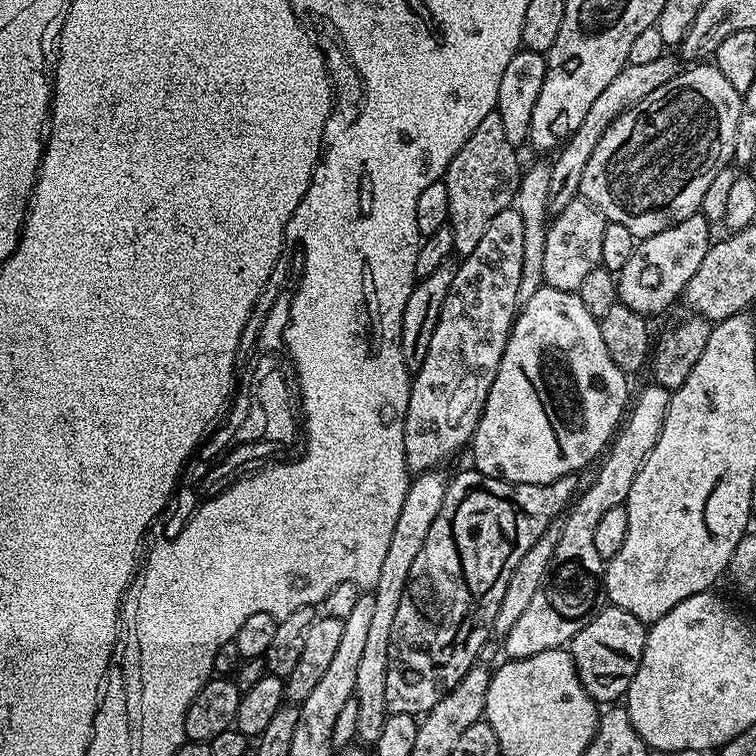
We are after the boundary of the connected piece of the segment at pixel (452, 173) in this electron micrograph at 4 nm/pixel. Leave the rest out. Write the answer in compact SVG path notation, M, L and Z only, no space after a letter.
M493 110L484 114L482 122L478 122L474 134L470 134L466 138L466 142L461 144L458 154L454 154L442 179L446 186L446 194L450 194L448 221L454 234L454 252L457 257L463 258L474 254L478 242L486 235L490 221L497 214L502 214L502 210L513 207L522 177L522 165L520 166L516 152L517 149L506 138L506 130L502 128L502 118Z

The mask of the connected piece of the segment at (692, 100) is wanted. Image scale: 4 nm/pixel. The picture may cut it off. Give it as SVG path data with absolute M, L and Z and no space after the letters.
M696 62L691 66L685 67L674 78L670 78L670 82L666 82L666 86L658 86L658 90L654 90L654 94L646 94L646 98L642 98L642 102L630 106L630 110L623 112L606 130L606 134L602 134L598 146L594 146L594 154L590 154L590 162L586 162L585 172L582 173L580 196L591 202L604 215L605 221L626 226L626 230L630 230L630 234L634 234L637 238L653 236L678 222L682 222L686 218L697 215L702 197L706 195L710 182L714 182L714 177L717 176L718 170L729 167L733 163L734 142L738 134L741 95L742 93L734 90L734 86L730 86L730 82L726 82L725 76L711 63Z

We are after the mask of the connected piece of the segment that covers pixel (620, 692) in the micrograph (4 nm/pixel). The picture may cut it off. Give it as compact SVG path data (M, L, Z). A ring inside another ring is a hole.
M605 606L601 608L589 624L573 638L570 651L574 658L574 666L578 670L578 678L597 705L608 706L619 698L627 697L628 687L638 674L638 666L642 662L642 650L648 637L646 625L634 614L621 608Z

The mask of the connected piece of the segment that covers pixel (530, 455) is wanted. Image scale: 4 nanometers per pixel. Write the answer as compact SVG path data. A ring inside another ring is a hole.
M547 286L540 287L532 298L523 301L516 320L512 323L512 333L506 342L506 350L502 354L498 374L490 386L490 394L486 398L476 432L472 436L470 445L470 453L472 452L471 467L490 478L509 480L511 484L549 484L563 476L579 473L579 468L586 467L592 459L595 461L607 449L625 419L626 409L630 404L628 380L629 377L626 373L618 366L614 366L614 358L610 358L610 350L606 350L606 342L602 342L599 319L594 314L590 314L590 310L586 310L586 305L582 303L580 293L567 292Z

